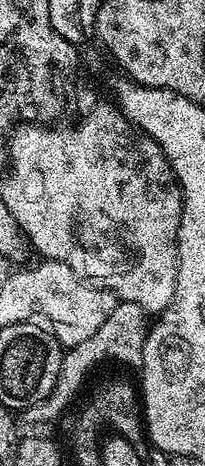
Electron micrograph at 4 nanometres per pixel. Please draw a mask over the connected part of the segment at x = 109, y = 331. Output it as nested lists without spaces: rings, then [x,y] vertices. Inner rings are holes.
[[[118,302],[115,309],[95,329],[87,341],[79,341],[79,345],[68,348],[61,357],[61,372],[57,374],[57,383],[53,386],[53,391],[41,403],[36,403],[26,407],[23,415],[33,423],[49,423],[52,419],[57,419],[73,403],[73,398],[81,391],[81,386],[85,383],[85,378],[96,369],[100,363],[122,363],[125,367],[140,368],[143,361],[143,345],[145,338],[149,335],[151,326],[150,316],[139,305],[134,303]]]

